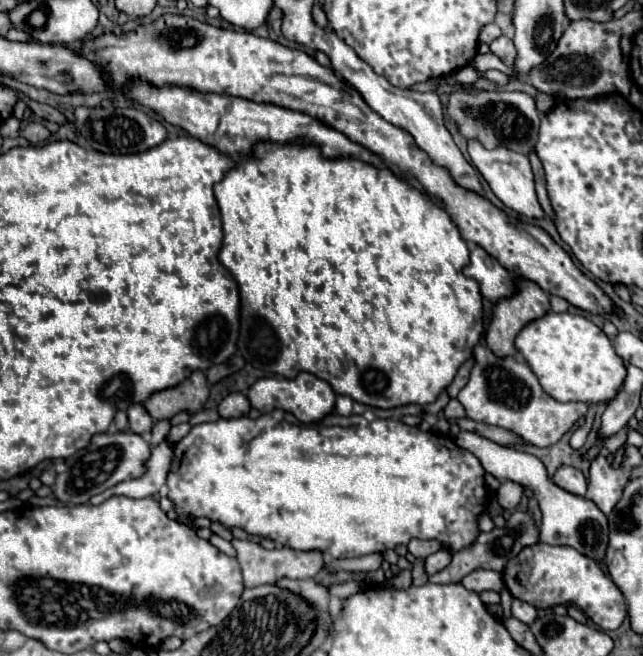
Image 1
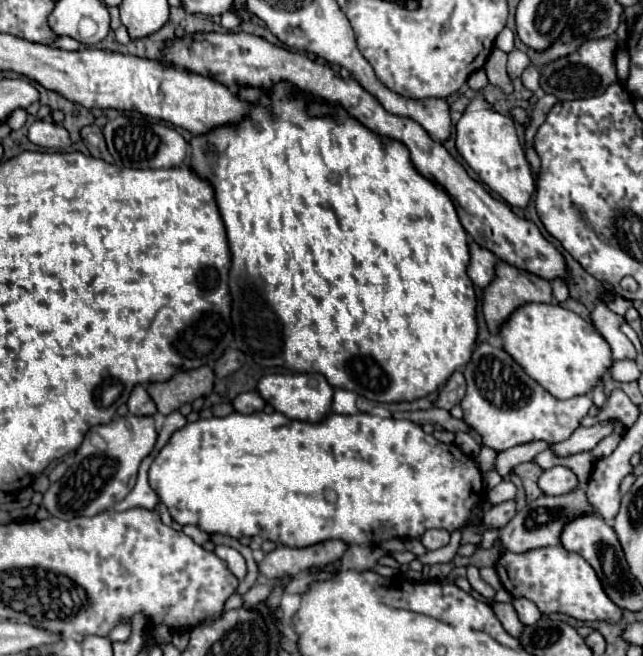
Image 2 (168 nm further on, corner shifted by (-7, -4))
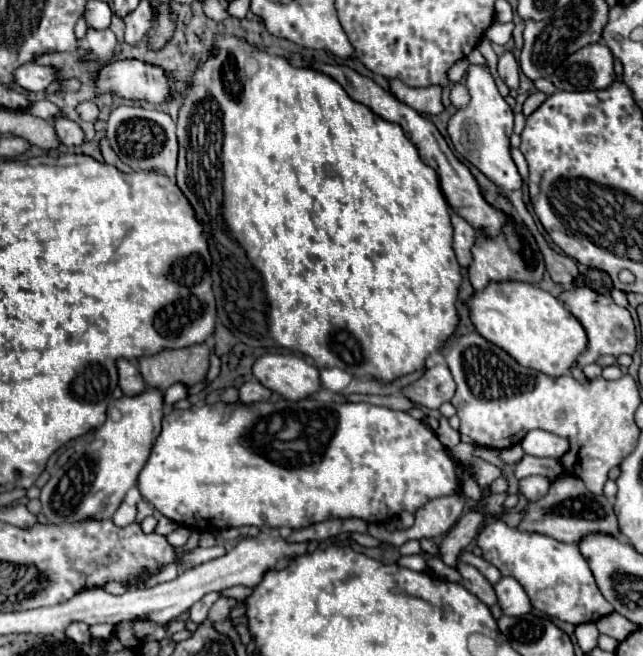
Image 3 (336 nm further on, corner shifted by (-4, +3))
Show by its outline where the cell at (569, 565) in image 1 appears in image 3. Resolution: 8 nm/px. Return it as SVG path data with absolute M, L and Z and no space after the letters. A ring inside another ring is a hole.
M489 520L477 534L477 546L483 550L483 558L489 560L503 576L513 576L523 586L533 608L551 618L577 626L597 622L613 612L611 604L603 598L593 580L587 560L575 544L557 542L555 538L539 532L509 528L501 520Z

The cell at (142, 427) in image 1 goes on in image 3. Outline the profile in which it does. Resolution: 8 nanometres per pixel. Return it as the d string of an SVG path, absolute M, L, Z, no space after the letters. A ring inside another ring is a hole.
M119 358L117 360L117 370L119 370L119 386L121 386L123 394L133 396L135 392L143 392L145 382L143 382L143 376L137 370L137 364L135 362Z

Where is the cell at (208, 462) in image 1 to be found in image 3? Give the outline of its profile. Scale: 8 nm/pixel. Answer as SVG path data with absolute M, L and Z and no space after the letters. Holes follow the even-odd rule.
M277 398L259 404L217 402L167 412L149 460L139 472L137 488L155 510L175 524L215 532L229 526L301 528L331 516L355 516L369 524L387 522L403 510L415 514L419 504L459 490L459 482L455 462L447 456L435 432L407 412L365 402L339 404L317 402L315 398L293 402Z

